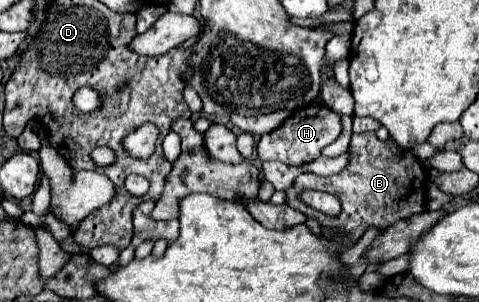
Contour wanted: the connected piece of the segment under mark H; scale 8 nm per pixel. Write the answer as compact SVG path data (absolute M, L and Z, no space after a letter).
M307 105L301 107L297 111L293 111L293 115L275 131L261 135L259 143L257 143L257 153L261 161L281 161L285 165L307 165L313 159L317 159L321 155L321 149L331 145L341 133L341 123L339 123L339 115L333 113L333 109L329 109L327 105Z

